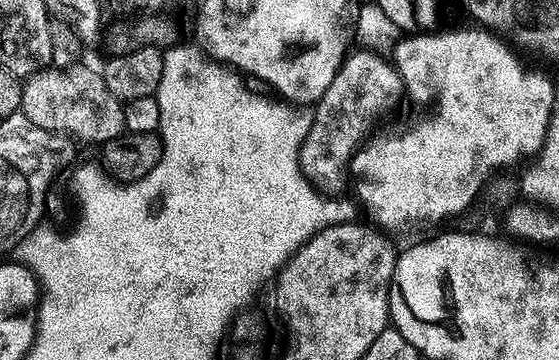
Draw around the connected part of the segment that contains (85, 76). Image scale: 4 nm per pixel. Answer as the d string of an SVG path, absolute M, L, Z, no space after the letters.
M85 64L68 70L47 68L25 79L22 87L21 113L33 129L50 136L67 134L78 142L101 144L119 138L126 129L123 105L108 92L108 84L104 84L101 73Z

